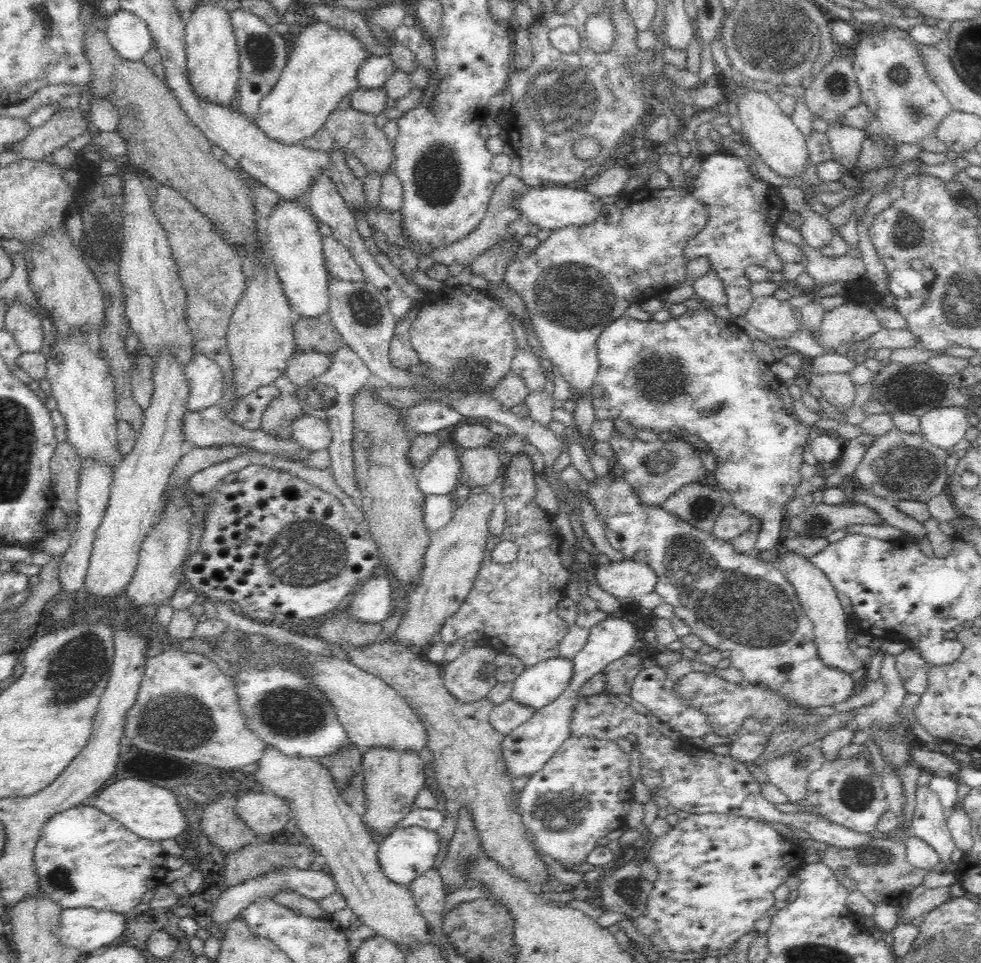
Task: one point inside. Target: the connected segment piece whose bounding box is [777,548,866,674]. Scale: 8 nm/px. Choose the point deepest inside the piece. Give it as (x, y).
(817, 596)

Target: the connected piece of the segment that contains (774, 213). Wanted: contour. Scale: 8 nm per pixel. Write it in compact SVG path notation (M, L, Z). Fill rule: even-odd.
M728 152L706 155L702 160L698 174L694 177L695 184L689 190L690 194L705 207L709 220L706 227L687 244L685 260L688 264L699 257L707 258L710 267L718 274L718 279L724 286L728 310L734 316L745 316L754 298L749 290L752 282L745 276L747 268L756 265L774 273L780 272L784 268L785 263L781 261L774 250L773 237L775 236L776 223L780 222L782 212L786 210L785 203L780 197L778 187L763 181L759 176L758 178L754 177L742 158Z

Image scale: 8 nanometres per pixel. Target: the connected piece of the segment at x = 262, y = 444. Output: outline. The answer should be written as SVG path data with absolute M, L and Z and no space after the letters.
M212 405L204 410L188 411L182 420L182 433L184 433L184 446L182 453L186 454L190 449L200 447L206 448L211 446L234 445L246 446L258 452L283 452L287 454L291 460L295 460L298 464L303 464L310 458L311 451L300 447L298 443L290 436L288 438L276 437L262 430L249 430L236 424L233 417L227 416L218 405Z

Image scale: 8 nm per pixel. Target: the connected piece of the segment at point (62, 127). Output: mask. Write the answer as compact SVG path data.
M80 107L60 109L9 149L17 152L20 159L42 161L44 156L52 156L54 150L83 134L90 127L87 119L87 116L82 115Z

